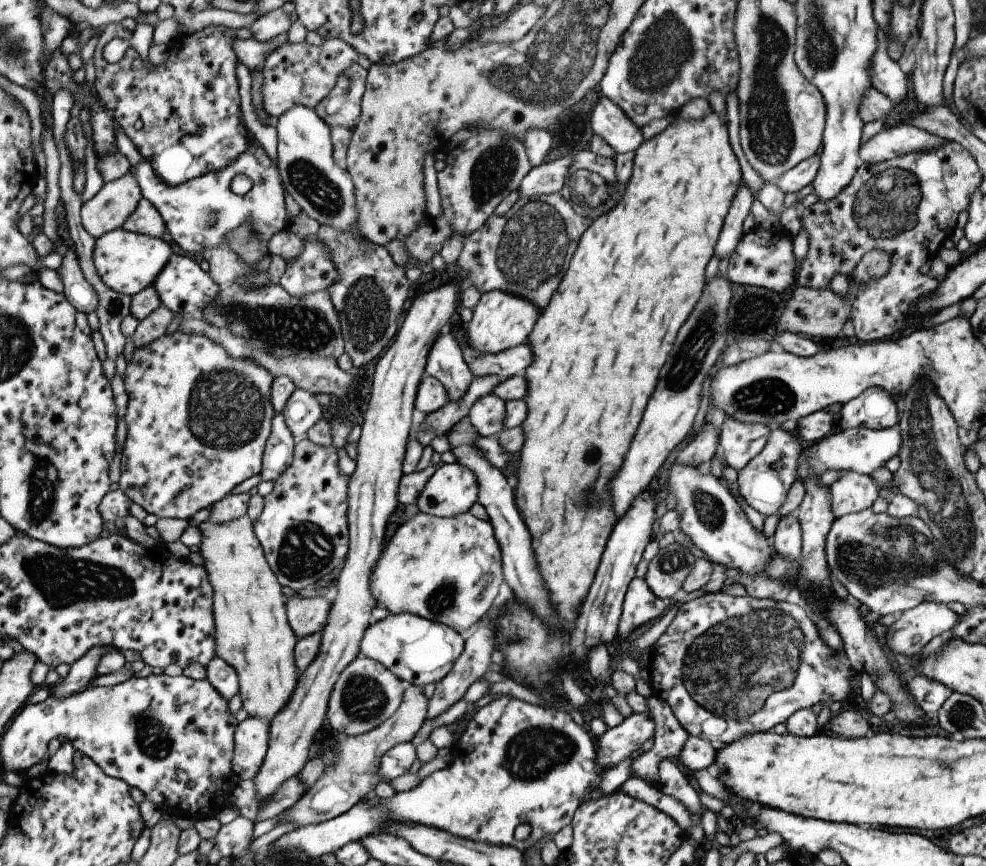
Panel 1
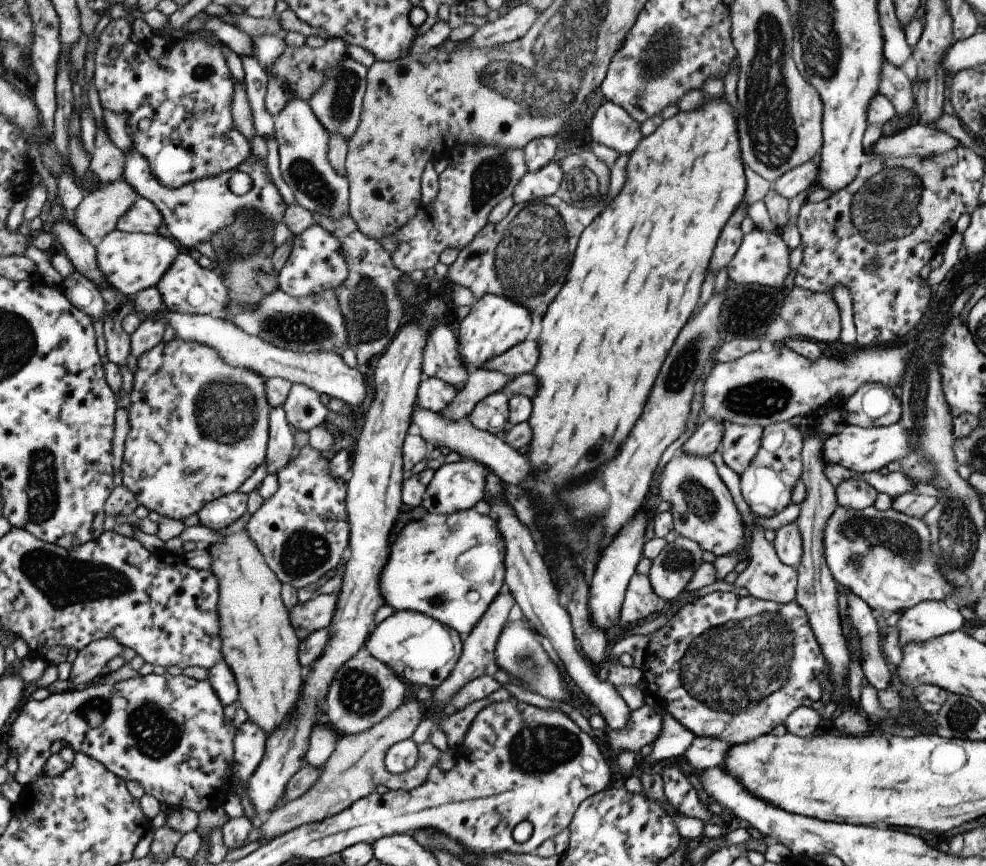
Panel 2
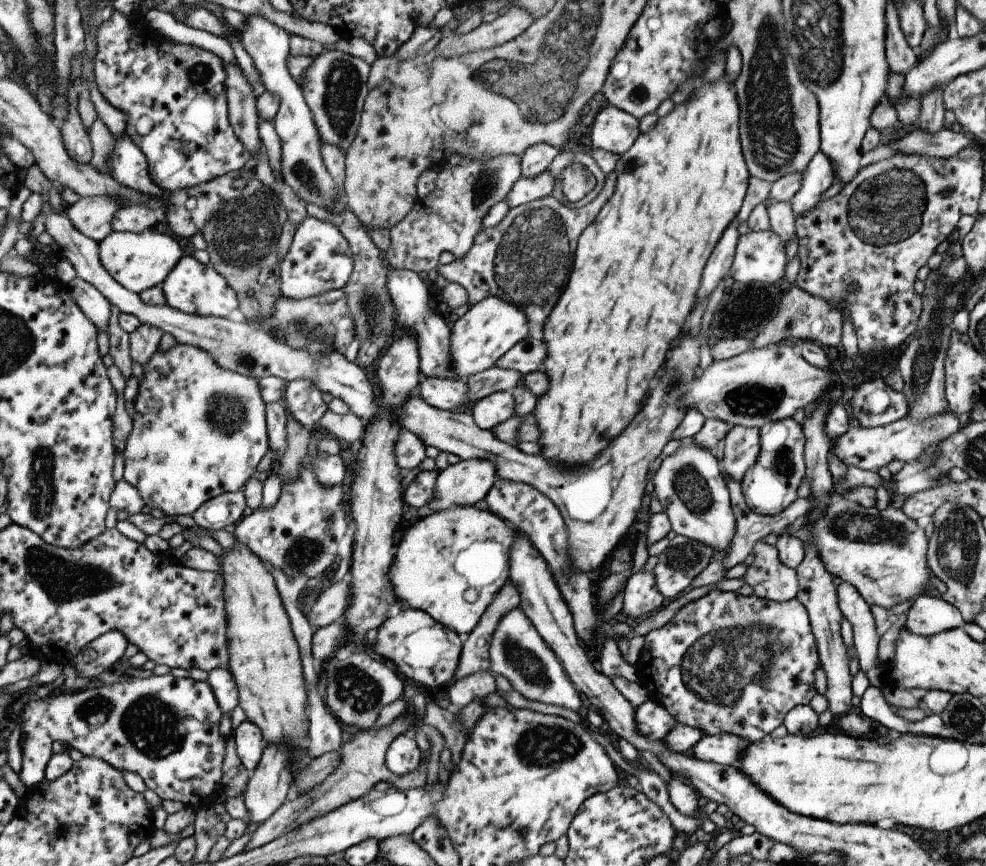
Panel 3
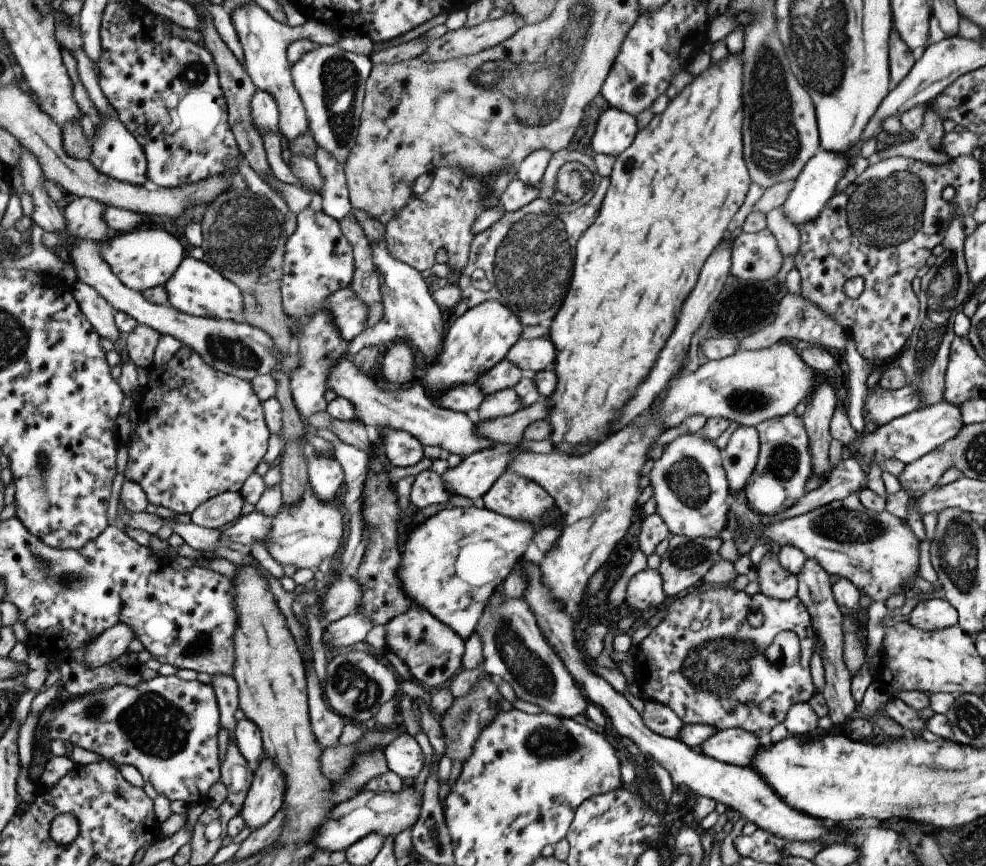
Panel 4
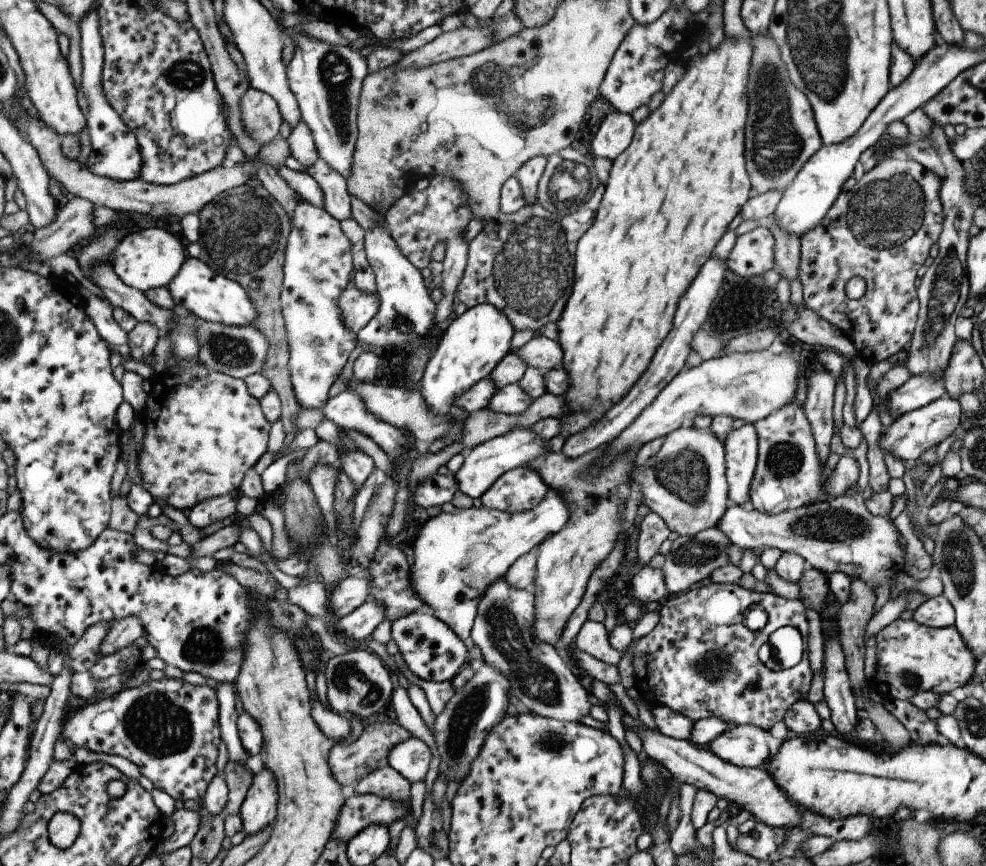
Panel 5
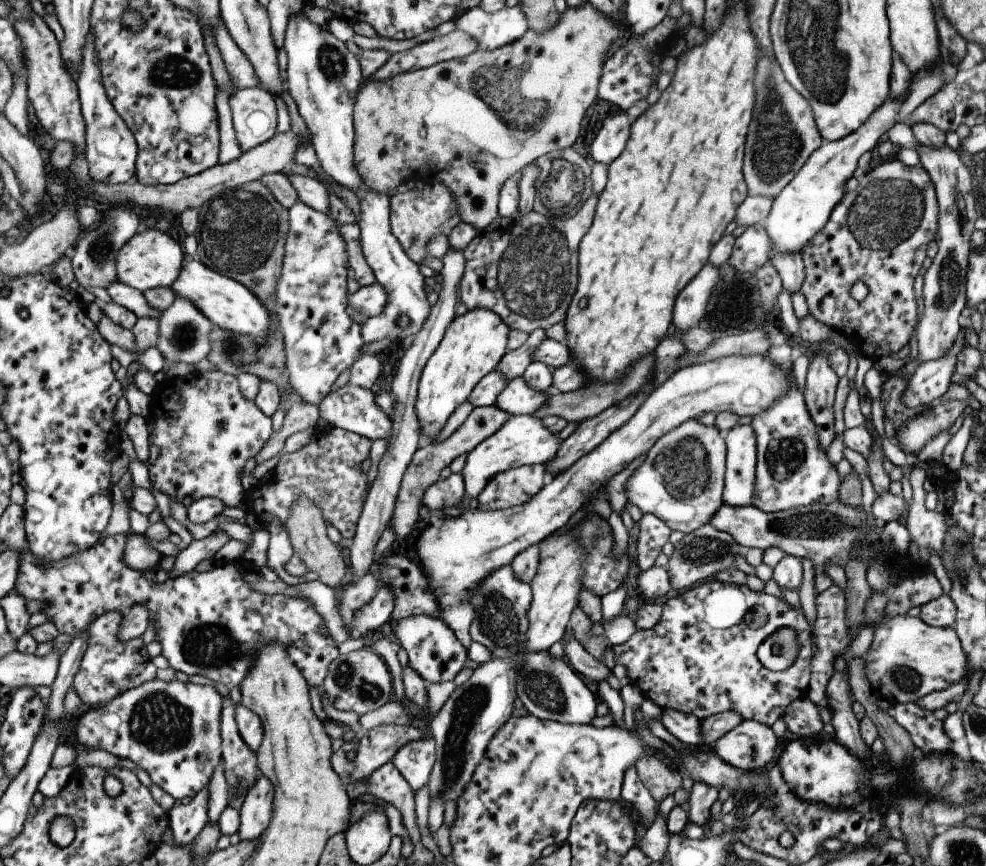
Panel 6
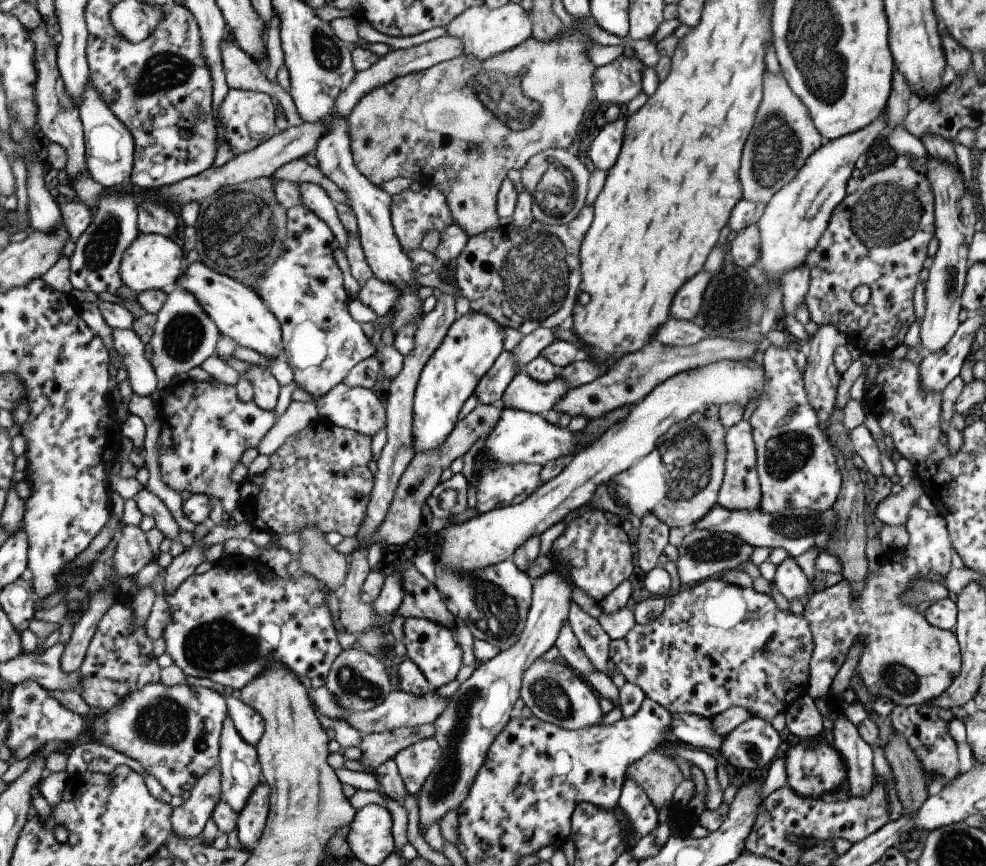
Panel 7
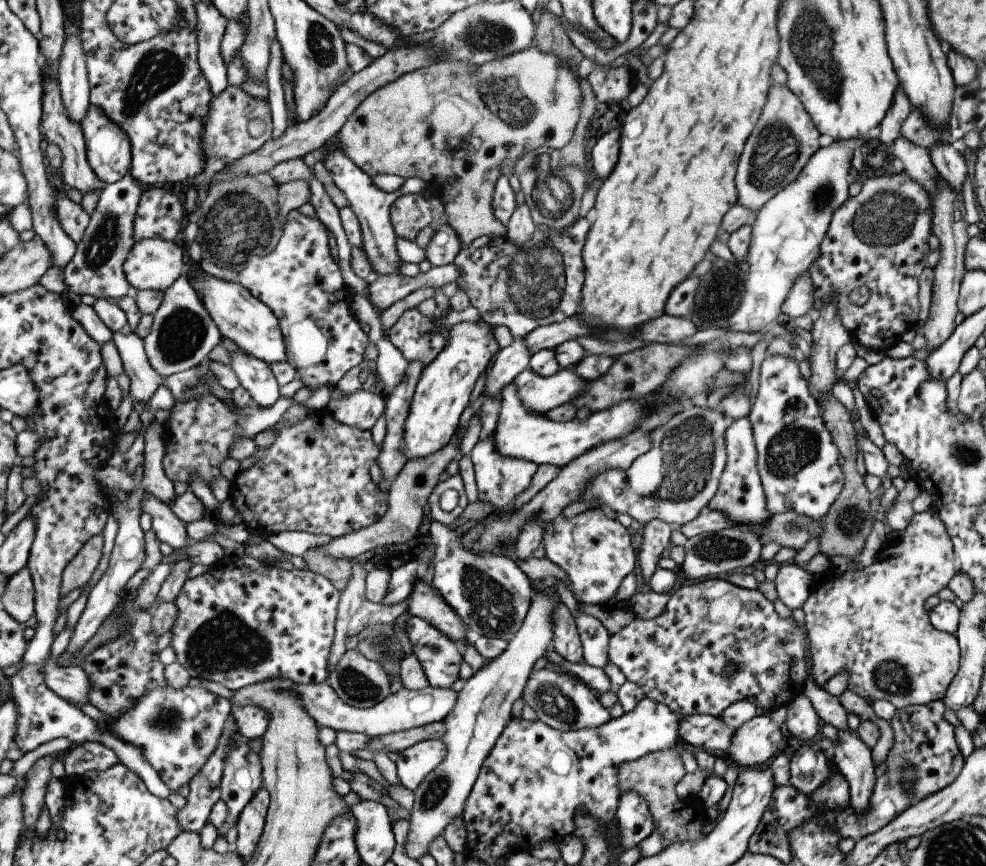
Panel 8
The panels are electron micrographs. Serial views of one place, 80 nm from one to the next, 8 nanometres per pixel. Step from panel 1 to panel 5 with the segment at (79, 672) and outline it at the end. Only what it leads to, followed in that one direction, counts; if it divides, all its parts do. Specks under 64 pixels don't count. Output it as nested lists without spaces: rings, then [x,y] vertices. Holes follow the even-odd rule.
[[[127,617],[112,623],[110,631],[101,643],[100,652],[103,657],[114,655],[131,646],[137,638],[145,635],[145,627],[140,618]]]

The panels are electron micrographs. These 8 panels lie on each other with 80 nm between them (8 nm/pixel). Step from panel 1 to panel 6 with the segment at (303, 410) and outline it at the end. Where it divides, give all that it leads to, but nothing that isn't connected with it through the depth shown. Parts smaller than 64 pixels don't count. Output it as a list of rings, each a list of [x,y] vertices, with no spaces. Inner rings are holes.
[[[300,201],[287,213],[289,235],[279,279],[273,288],[273,312],[285,346],[285,372],[290,387],[302,402],[317,406],[339,374],[350,369],[363,354],[360,348],[365,342],[360,325],[348,315],[346,284],[350,273],[339,225]]]

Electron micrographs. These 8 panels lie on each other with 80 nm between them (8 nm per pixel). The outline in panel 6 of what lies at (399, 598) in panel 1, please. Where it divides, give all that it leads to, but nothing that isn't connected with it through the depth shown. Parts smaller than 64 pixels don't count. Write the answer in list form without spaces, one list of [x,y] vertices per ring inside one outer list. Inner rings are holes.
[[[765,355],[722,357],[677,369],[663,384],[649,392],[637,412],[623,426],[609,432],[601,444],[583,454],[559,475],[547,478],[541,490],[526,504],[493,511],[466,509],[455,518],[445,517],[439,528],[427,525],[416,547],[429,592],[433,592],[437,602],[437,616],[467,650],[472,644],[468,629],[474,616],[467,598],[475,584],[510,564],[525,548],[563,528],[571,515],[591,500],[613,475],[624,470],[635,458],[641,456],[643,459],[663,434],[707,412],[717,414],[727,410],[739,418],[759,416],[759,412],[765,412],[765,408],[783,396],[785,390],[785,372],[767,362]]]

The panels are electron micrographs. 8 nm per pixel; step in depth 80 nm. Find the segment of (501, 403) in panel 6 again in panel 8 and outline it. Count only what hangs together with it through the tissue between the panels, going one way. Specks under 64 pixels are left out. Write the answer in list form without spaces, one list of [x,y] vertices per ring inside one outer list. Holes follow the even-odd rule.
[[[525,368],[512,382],[517,388],[520,405],[539,415],[571,402],[589,384],[587,380],[581,380],[572,369],[560,369],[553,376],[539,376]]]

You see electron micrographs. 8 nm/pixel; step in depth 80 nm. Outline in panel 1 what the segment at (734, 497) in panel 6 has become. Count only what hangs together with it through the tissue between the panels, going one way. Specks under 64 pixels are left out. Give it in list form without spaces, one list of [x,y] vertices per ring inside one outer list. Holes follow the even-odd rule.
[[[724,416],[718,428],[718,445],[729,467],[740,471],[756,454],[761,452],[770,428],[763,423],[749,424]]]

